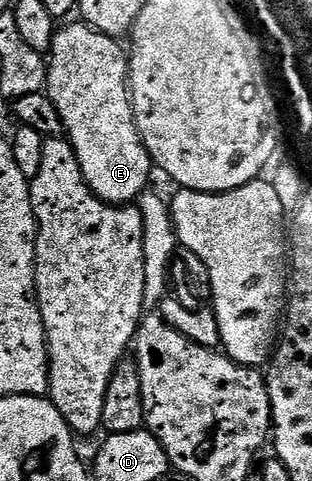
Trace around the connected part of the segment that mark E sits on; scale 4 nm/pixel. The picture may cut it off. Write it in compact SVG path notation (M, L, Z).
M76 22L70 28L65 26L58 27L57 33L53 36L53 46L47 53L47 75L45 77L45 86L47 89L48 98L58 111L64 128L64 135L69 141L69 145L75 150L77 161L81 167L83 178L87 182L87 186L100 200L106 204L116 204L118 206L129 206L134 203L139 195L150 187L149 175L155 172L155 165L152 158L149 157L149 152L145 149L145 143L141 140L141 135L137 129L137 123L133 117L133 102L129 98L129 62L127 52L124 47L120 48L118 41L112 36L105 36L101 32L97 32L94 28L90 28L84 22Z

